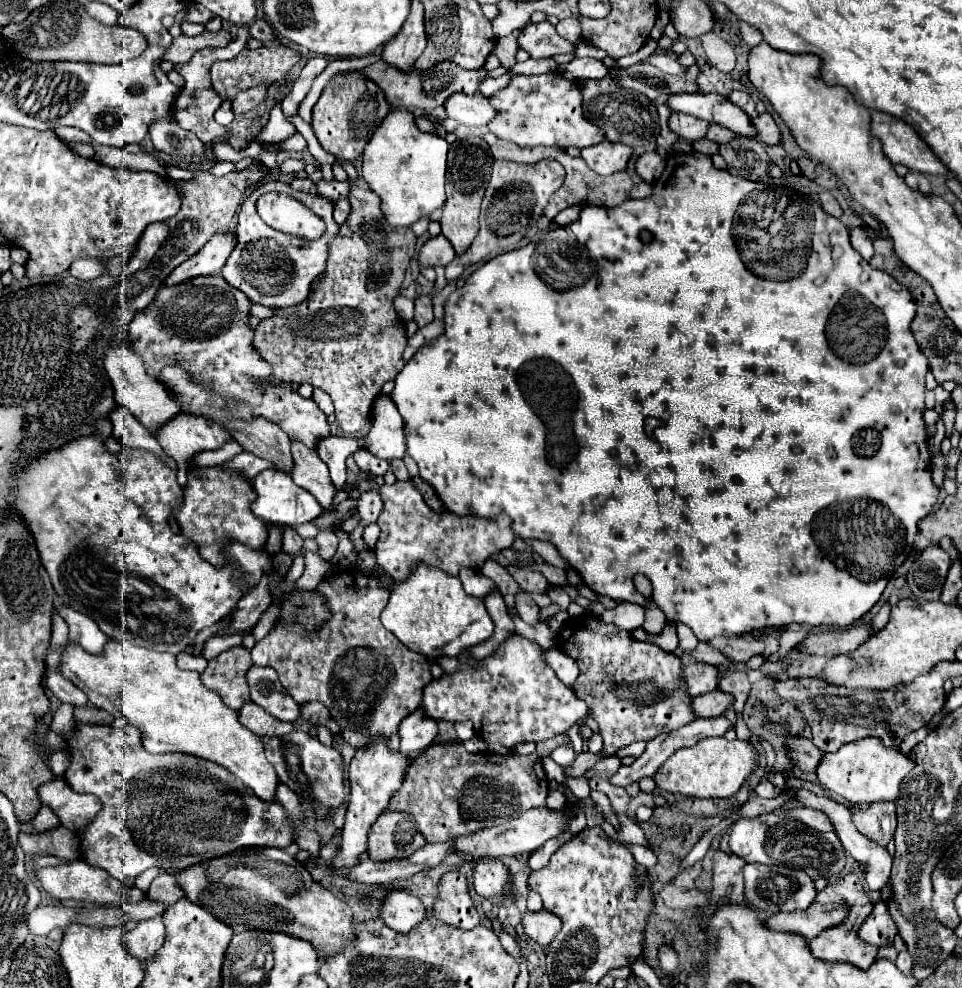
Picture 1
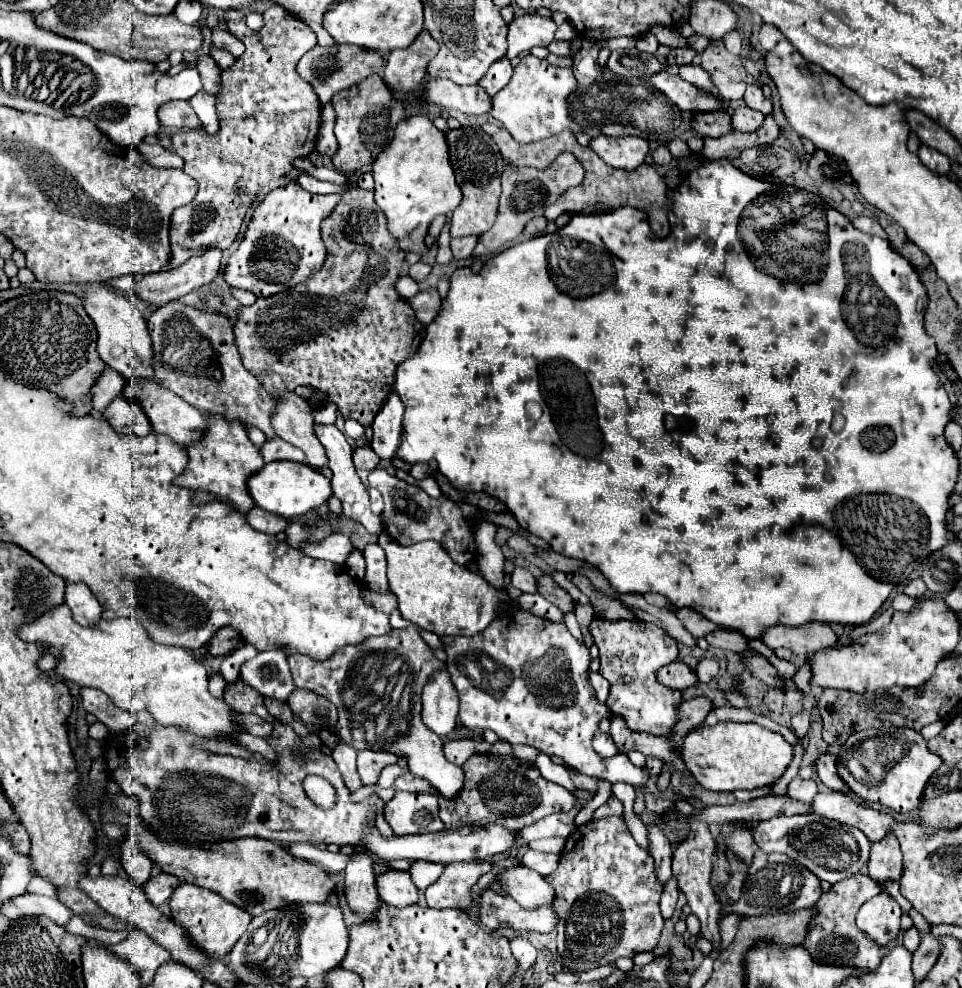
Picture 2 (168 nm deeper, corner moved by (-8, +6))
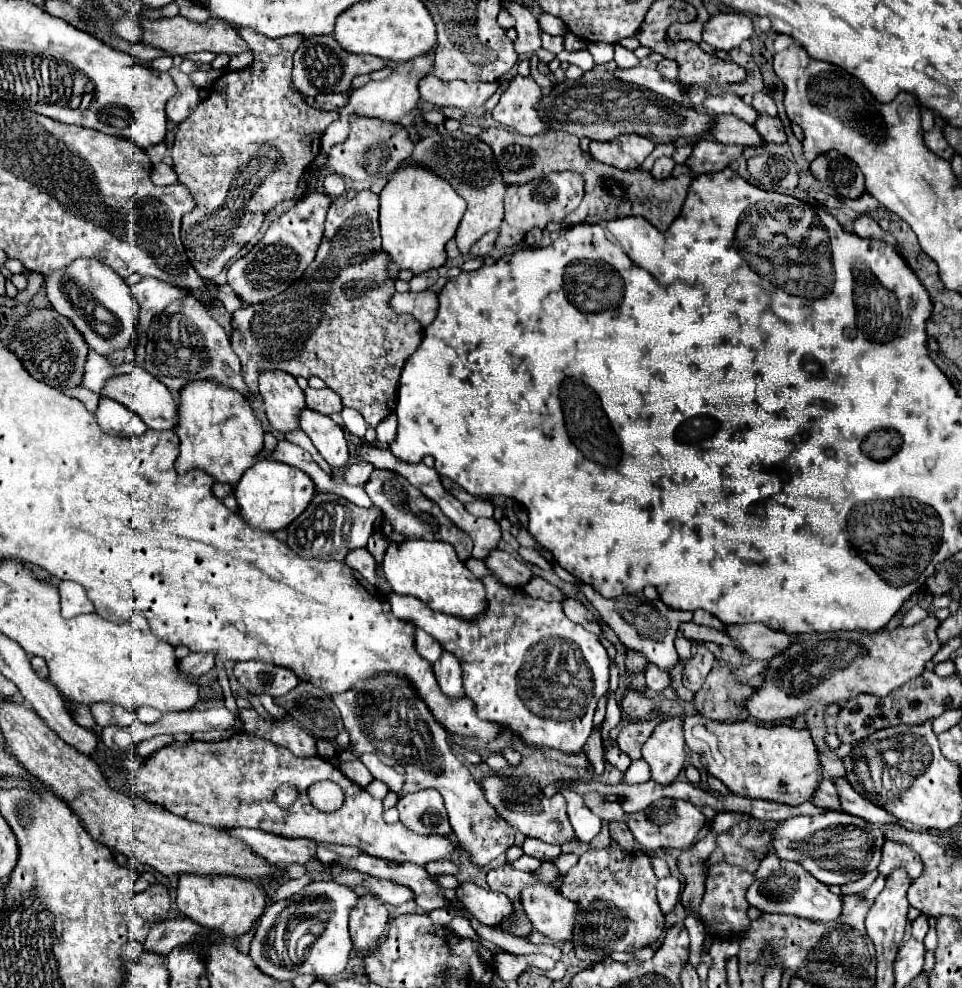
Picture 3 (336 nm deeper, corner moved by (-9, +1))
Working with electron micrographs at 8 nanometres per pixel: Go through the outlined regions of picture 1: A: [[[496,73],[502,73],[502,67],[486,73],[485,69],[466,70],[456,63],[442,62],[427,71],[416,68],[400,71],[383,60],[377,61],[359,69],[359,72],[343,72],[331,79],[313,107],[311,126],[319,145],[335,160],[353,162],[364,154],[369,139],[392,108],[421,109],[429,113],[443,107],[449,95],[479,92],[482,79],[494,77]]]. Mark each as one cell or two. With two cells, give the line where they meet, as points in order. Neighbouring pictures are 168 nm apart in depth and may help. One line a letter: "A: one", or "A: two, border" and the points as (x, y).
A: two, border (358, 73), (370, 79), (384, 93), (385, 99), (392, 107)

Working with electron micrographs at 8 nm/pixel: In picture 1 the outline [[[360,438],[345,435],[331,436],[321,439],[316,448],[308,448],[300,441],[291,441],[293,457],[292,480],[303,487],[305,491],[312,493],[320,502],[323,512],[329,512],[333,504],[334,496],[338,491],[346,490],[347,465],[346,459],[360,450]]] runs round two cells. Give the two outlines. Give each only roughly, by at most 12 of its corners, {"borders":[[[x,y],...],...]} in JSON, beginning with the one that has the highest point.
{"borders":[[[360,438],[321,439],[315,451],[329,469],[336,491],[346,490],[346,459]],[[291,441],[292,480],[329,512],[337,491],[315,448]]]}

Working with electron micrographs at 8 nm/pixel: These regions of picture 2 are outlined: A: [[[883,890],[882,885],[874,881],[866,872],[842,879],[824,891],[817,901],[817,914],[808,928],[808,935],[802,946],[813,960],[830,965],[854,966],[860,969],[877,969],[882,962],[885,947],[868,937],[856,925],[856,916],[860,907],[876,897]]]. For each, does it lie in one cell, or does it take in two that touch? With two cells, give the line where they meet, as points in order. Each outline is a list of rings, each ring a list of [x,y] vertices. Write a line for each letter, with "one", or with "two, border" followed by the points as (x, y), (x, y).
A: one

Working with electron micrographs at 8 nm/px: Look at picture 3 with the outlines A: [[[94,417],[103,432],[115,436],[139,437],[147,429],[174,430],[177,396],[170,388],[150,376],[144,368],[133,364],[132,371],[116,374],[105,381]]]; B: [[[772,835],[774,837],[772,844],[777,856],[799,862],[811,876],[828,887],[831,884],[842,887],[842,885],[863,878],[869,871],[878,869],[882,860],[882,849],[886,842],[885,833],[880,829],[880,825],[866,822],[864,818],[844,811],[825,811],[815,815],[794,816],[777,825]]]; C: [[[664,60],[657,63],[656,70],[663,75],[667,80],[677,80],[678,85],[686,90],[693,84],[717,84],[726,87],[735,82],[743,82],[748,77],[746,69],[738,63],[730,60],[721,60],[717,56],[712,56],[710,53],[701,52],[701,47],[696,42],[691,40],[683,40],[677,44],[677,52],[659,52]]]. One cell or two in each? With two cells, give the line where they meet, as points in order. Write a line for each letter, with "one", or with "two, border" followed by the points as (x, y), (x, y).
A: two, border (101, 396), (109, 397), (132, 409), (148, 428)
B: one
C: two, border (664, 59), (667, 58), (676, 63), (676, 79)

